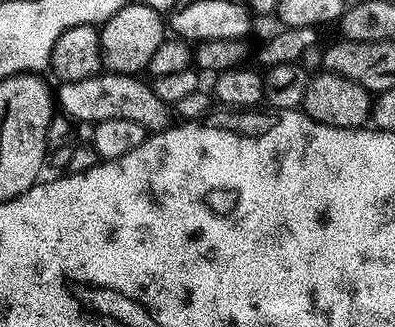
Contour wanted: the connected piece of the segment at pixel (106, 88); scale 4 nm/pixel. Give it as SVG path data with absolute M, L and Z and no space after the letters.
M102 72L91 79L62 82L55 91L60 112L74 122L94 125L111 118L130 119L150 132L160 132L168 126L169 107L153 91L152 84L140 76L128 73Z

